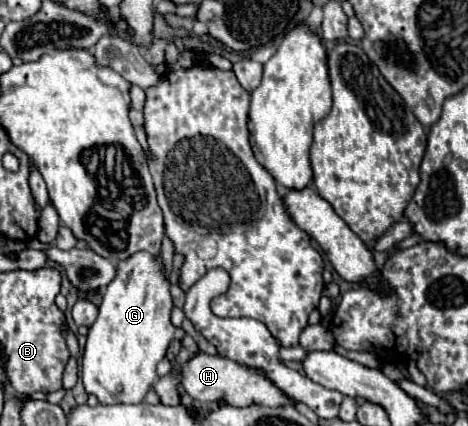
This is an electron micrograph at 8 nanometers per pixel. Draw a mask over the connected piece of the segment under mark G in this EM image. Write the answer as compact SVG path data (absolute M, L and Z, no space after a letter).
M136 252L128 260L118 264L118 276L108 284L100 312L92 328L88 330L88 340L82 356L82 382L88 394L94 394L100 404L112 402L144 402L148 390L158 380L156 366L166 356L166 348L172 338L182 338L184 330L170 324L172 310L170 284L162 274L160 256L150 256L148 252Z

